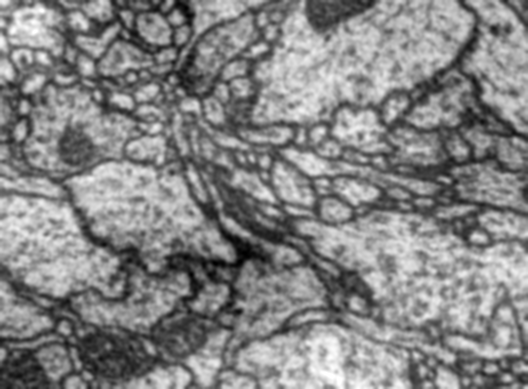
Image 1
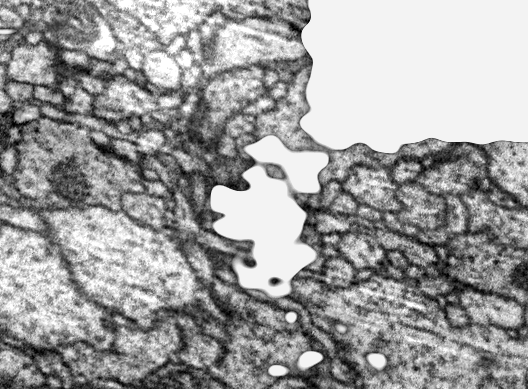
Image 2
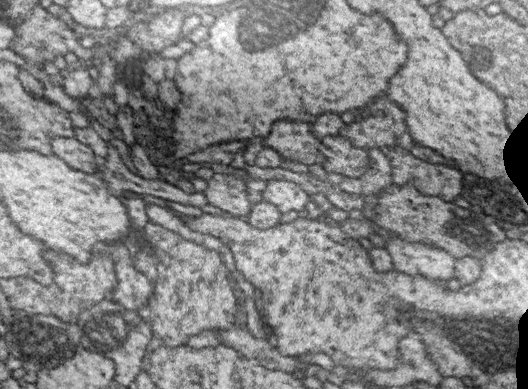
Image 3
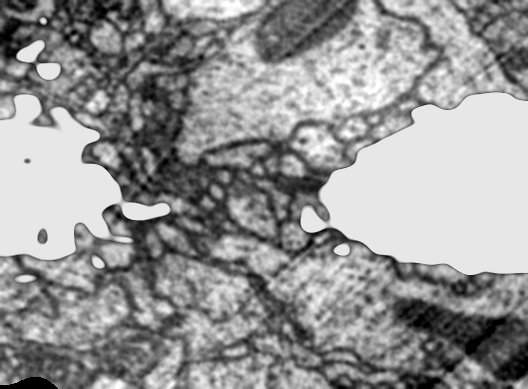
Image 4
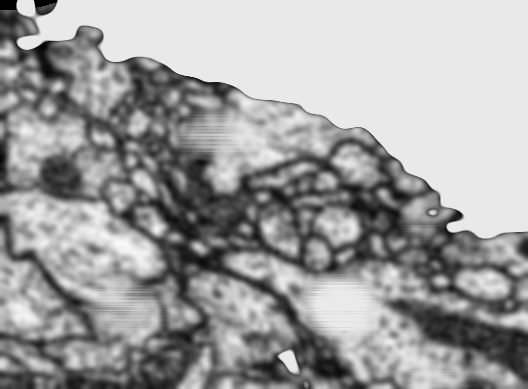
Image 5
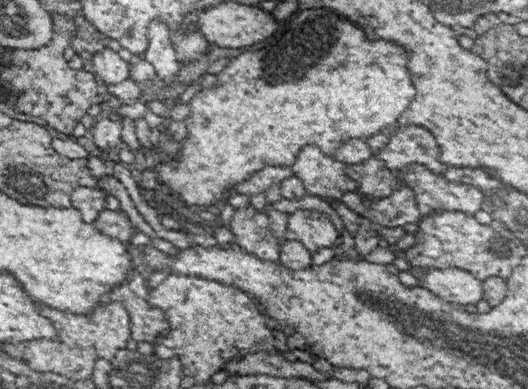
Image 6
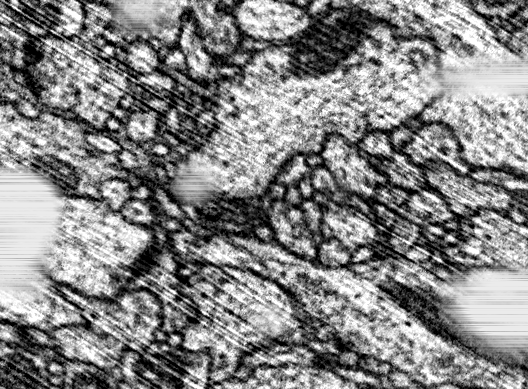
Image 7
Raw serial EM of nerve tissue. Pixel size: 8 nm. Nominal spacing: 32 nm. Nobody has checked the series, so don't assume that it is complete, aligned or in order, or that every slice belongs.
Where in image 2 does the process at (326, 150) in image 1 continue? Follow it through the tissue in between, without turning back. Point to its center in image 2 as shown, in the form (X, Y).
(344, 205)

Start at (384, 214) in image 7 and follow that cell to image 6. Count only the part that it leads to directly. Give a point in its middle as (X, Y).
(352, 222)

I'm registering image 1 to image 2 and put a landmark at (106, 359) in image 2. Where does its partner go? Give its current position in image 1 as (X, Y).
(114, 306)

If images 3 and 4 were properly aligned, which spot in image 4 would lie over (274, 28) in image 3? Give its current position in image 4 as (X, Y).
(298, 34)

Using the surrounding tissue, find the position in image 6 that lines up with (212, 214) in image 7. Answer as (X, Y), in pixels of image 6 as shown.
(176, 224)

